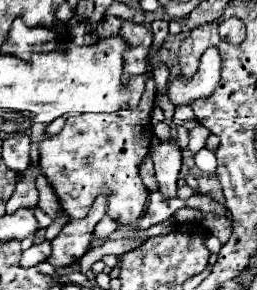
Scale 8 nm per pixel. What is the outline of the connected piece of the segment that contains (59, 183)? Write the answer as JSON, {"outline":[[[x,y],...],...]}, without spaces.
{"outline":[[[147,80],[143,98],[135,110],[117,114],[79,114],[67,118],[57,136],[47,136],[39,144],[41,170],[59,196],[61,208],[71,218],[83,218],[97,194],[109,196],[107,214],[119,224],[135,222],[147,204],[147,188],[139,178],[139,164],[149,154],[153,138],[151,110],[155,98],[155,82]]]}

